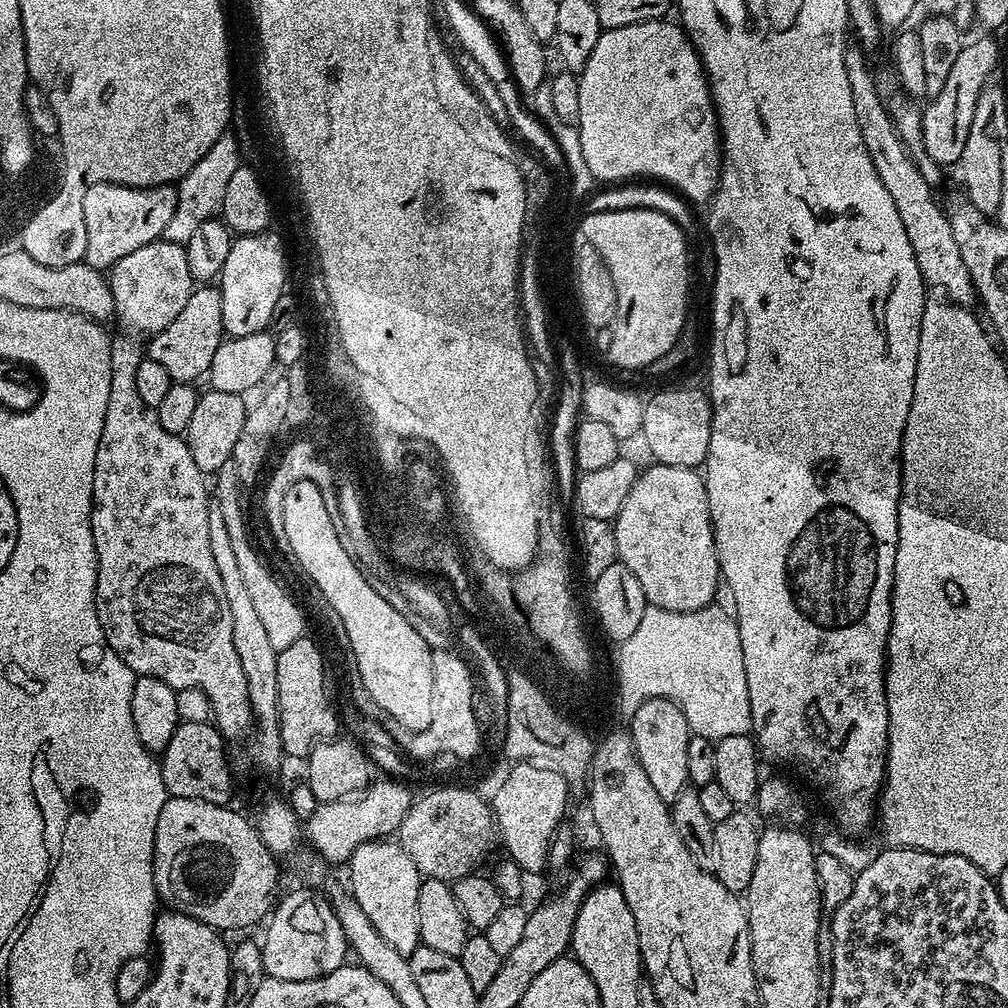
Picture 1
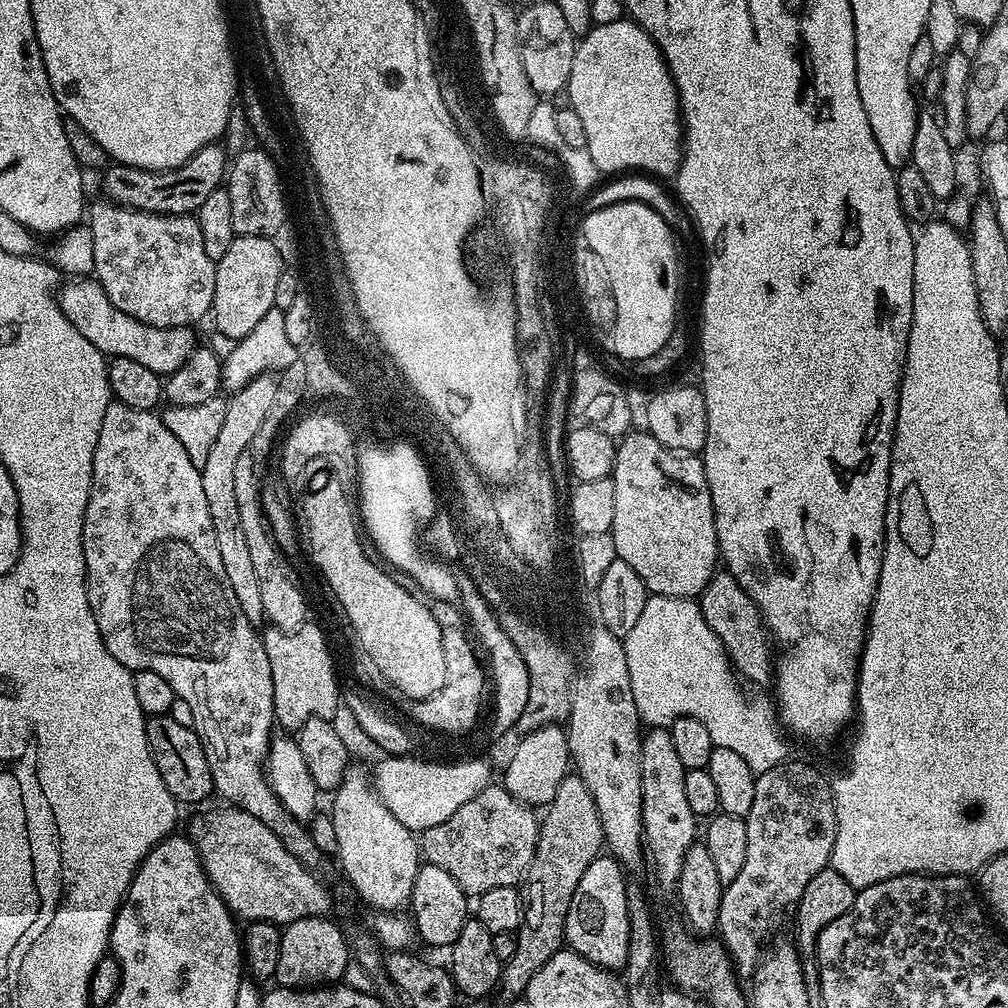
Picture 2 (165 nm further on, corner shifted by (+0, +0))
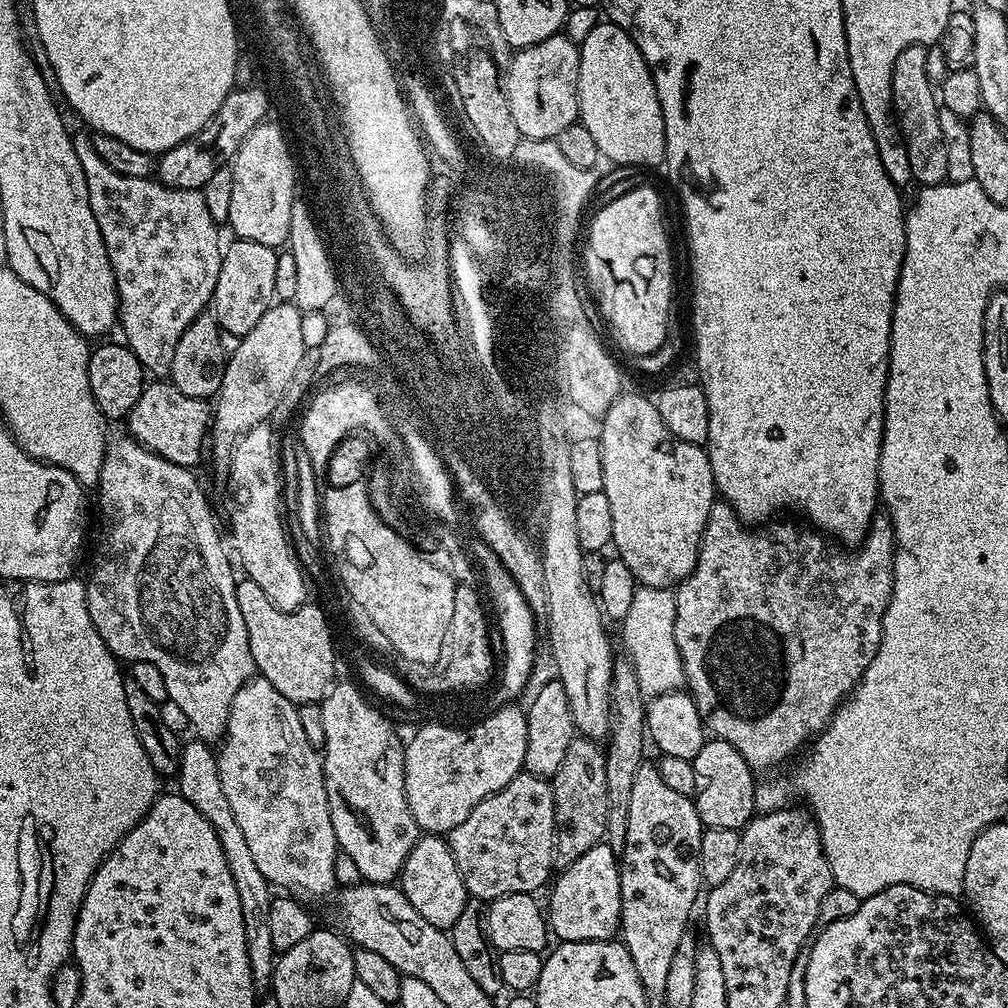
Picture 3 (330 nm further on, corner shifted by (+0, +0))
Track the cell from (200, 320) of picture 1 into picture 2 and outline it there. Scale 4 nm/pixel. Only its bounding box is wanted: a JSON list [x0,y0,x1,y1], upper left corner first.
[58,278,198,378]

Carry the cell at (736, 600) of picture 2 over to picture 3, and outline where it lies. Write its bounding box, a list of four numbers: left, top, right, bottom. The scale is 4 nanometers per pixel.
[674,502,896,770]

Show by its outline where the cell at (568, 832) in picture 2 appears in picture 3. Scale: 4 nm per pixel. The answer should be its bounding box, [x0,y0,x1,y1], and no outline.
[550,734,607,866]

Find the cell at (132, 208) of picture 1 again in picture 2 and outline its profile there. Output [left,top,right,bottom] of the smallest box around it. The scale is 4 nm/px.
[103,143,230,216]

